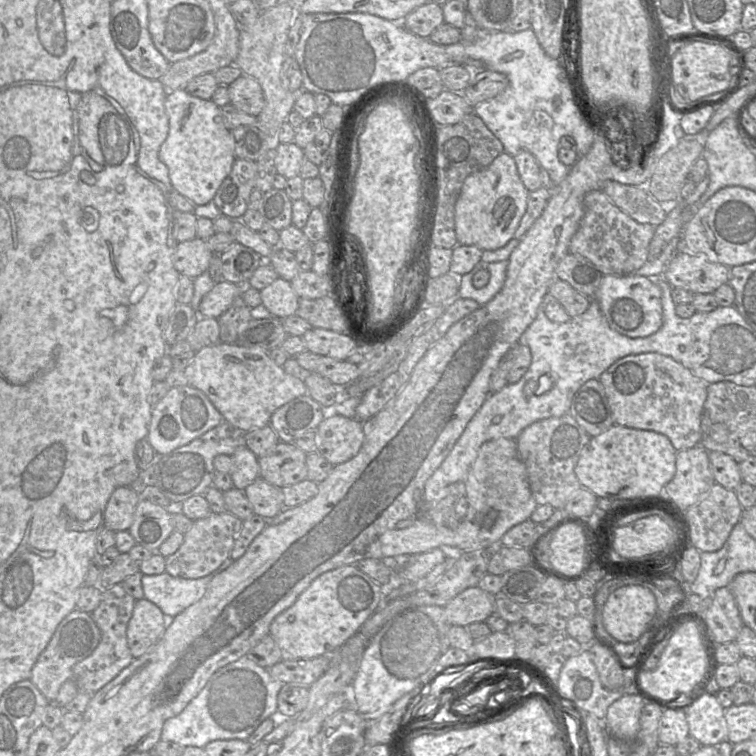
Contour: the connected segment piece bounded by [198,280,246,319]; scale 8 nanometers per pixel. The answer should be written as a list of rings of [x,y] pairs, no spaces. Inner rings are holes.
[[[225,280],[215,282],[213,288],[204,295],[199,304],[199,317],[218,319],[236,298],[241,297],[241,292],[245,286]]]

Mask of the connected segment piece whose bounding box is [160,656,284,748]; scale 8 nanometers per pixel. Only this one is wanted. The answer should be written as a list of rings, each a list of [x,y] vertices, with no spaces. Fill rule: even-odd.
[[[247,656],[216,671],[201,692],[178,715],[167,719],[160,740],[175,742],[183,747],[204,748],[215,740],[247,740],[256,728],[278,710],[278,693],[284,684],[273,678],[269,669],[259,666]]]

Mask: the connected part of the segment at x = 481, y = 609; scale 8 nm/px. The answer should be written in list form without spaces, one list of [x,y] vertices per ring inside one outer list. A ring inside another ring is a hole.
[[[474,586],[459,593],[443,609],[449,625],[466,627],[475,622],[485,622],[494,613],[494,604],[494,595]]]

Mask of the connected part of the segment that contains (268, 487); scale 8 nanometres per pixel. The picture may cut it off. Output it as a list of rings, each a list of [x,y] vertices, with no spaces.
[[[257,478],[243,492],[251,503],[254,514],[266,520],[276,516],[284,508],[282,489],[262,478]]]

